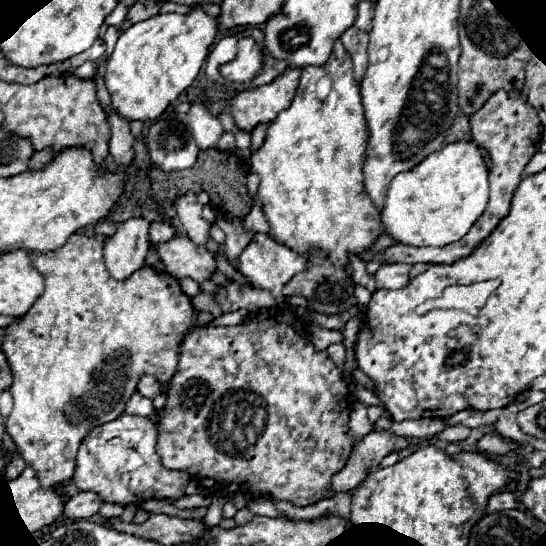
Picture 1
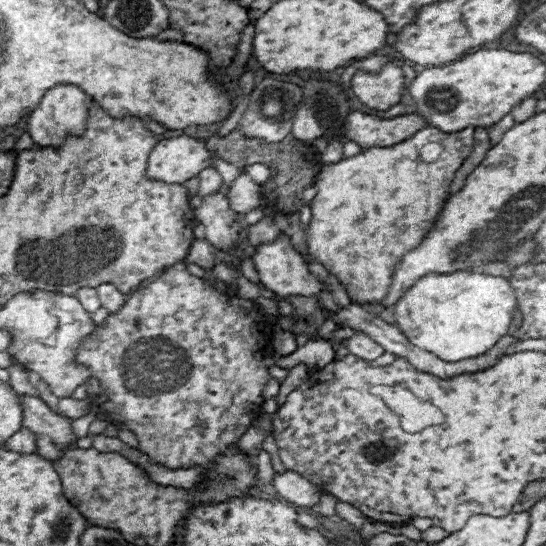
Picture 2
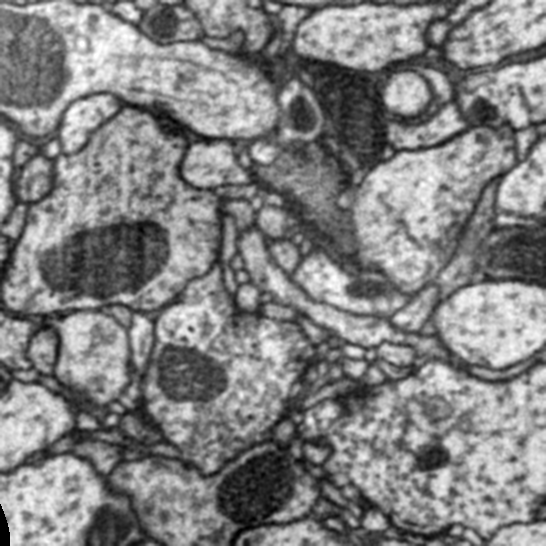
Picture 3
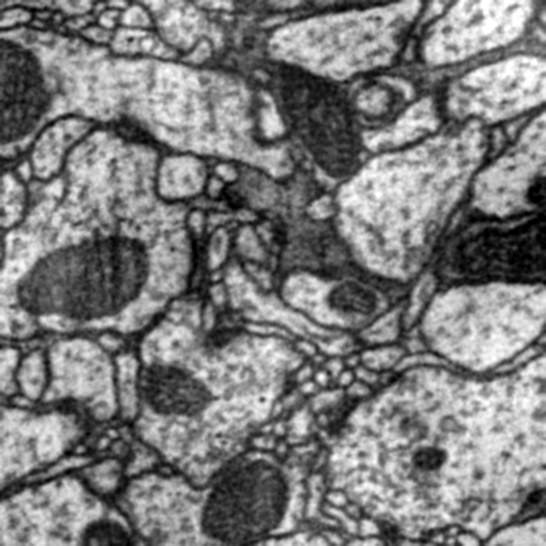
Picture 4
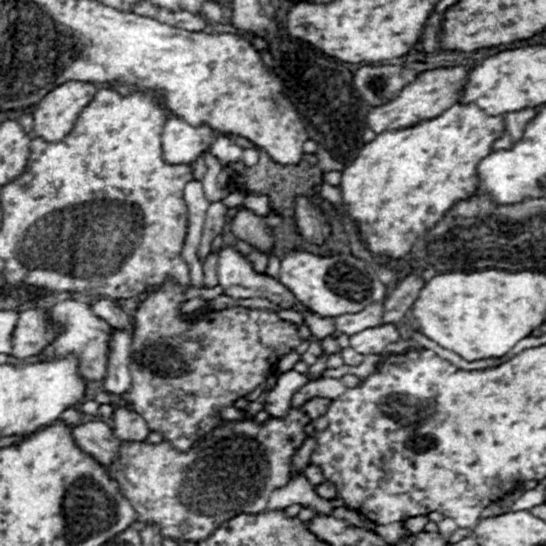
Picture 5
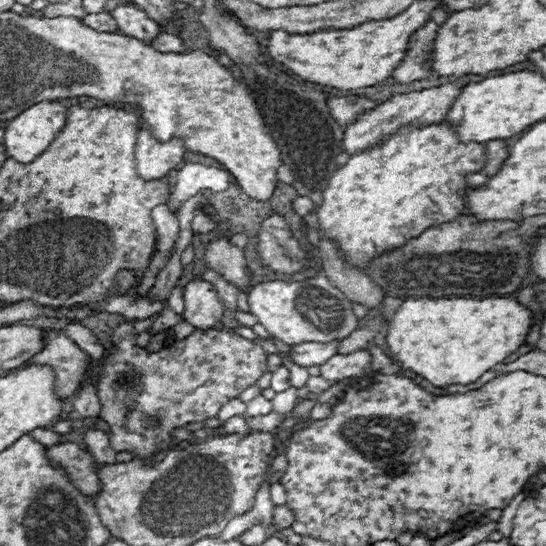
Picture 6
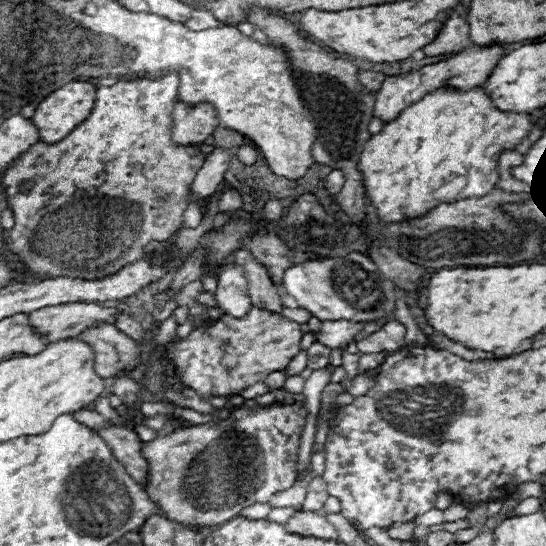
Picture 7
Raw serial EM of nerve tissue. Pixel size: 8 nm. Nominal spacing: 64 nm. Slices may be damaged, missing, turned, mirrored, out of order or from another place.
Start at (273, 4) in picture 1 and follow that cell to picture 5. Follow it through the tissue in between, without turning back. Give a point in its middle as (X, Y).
(502, 11)

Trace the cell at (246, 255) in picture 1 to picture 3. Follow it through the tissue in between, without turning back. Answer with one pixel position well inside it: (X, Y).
(370, 294)

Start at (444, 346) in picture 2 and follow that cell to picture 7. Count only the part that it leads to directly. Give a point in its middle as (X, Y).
(490, 310)

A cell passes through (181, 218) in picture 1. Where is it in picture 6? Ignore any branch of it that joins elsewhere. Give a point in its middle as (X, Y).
(220, 255)

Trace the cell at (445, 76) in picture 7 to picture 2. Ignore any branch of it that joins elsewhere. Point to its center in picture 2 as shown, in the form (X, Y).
(368, 131)

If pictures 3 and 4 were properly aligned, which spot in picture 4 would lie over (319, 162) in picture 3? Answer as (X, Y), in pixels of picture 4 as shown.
(289, 173)

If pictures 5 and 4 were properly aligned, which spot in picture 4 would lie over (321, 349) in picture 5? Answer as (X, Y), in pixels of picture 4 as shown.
(333, 369)

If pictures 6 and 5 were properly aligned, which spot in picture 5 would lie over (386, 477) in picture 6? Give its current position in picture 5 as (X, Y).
(422, 450)

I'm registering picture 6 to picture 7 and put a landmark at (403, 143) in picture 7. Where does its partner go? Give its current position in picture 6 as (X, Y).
(373, 170)

